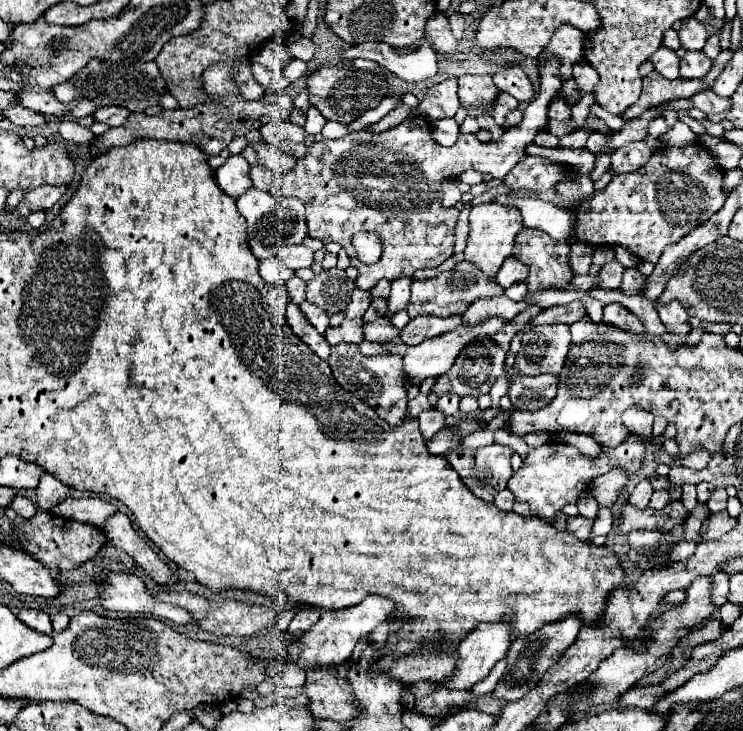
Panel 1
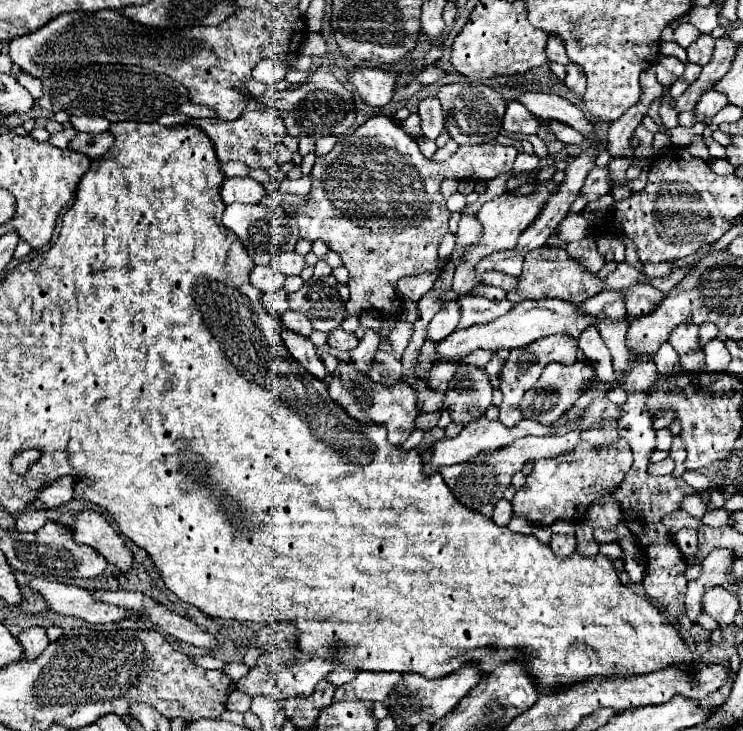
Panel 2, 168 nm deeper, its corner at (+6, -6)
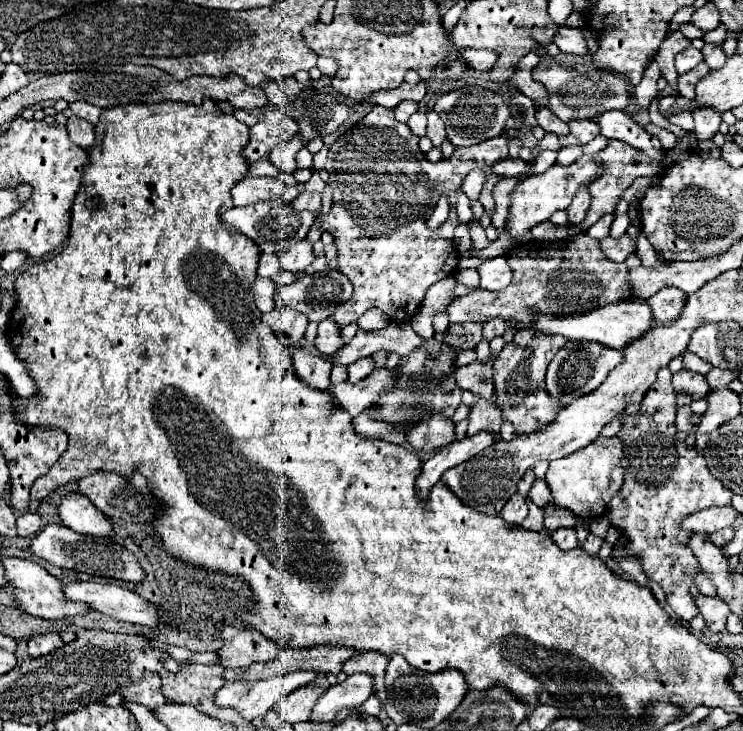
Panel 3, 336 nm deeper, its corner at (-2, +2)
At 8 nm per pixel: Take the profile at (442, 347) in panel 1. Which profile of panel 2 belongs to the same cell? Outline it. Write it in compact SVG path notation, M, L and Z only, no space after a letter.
M560 299L520 301L506 315L502 315L490 323L472 325L466 329L456 329L450 337L436 343L436 355L444 361L458 363L462 357L466 357L468 353L472 353L476 349L492 349L492 351L516 349L516 347L524 347L536 339L542 339L548 335L558 335L558 333L568 333L578 339L580 333L596 321L578 321L578 317L572 317L572 309L576 309L576 305L560 301Z

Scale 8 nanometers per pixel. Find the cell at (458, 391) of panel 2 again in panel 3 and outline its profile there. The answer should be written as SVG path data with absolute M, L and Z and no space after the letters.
M478 397L478 403L472 407L472 413L468 417L468 437L486 431L492 433L496 439L500 439L500 425L502 425L502 415L498 405L490 405L488 399Z

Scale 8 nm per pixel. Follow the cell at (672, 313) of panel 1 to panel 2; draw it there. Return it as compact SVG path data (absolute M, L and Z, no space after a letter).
M682 323L674 327L670 333L668 343L678 351L678 353L688 353L692 349L700 349L698 345L698 327L694 323Z

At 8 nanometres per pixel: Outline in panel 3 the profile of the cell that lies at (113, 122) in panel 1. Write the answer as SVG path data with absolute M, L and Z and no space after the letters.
M74 101L74 103L70 103L70 109L72 109L74 115L86 119L88 123L96 123L98 117L100 117L100 111L102 111L100 107L96 107L92 103L86 103L86 101Z

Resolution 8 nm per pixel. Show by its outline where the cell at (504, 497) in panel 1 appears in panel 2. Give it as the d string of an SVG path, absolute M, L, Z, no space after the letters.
M500 499L500 501L496 503L496 507L494 507L492 521L494 521L496 525L508 525L510 517L512 517L512 505L510 505L510 501Z

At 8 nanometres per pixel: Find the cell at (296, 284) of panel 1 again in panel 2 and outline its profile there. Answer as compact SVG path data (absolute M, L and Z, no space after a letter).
M284 289L280 291L272 291L272 293L264 293L264 307L268 309L268 313L272 317L280 317L282 313L288 311L288 293Z

